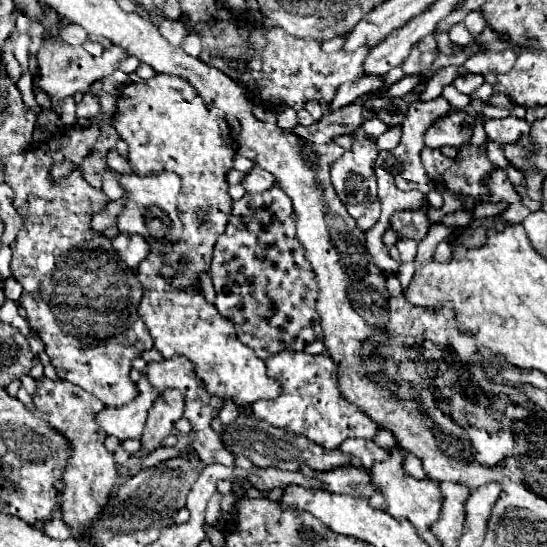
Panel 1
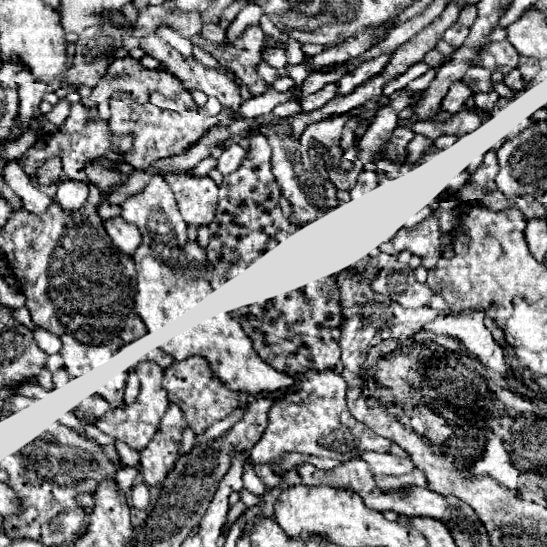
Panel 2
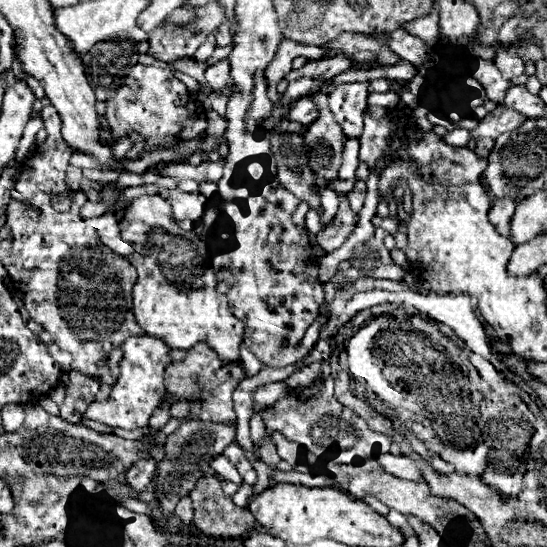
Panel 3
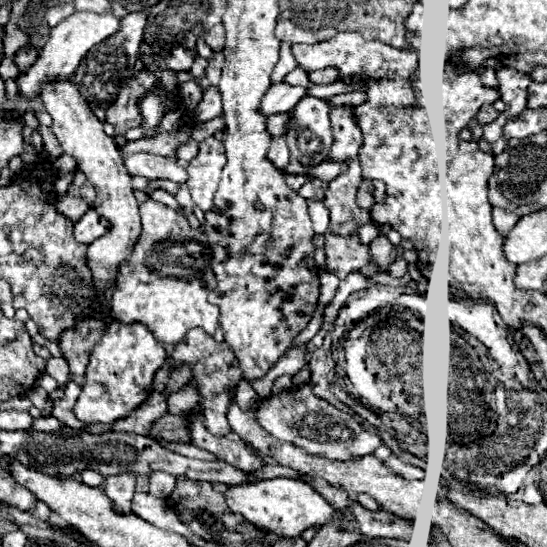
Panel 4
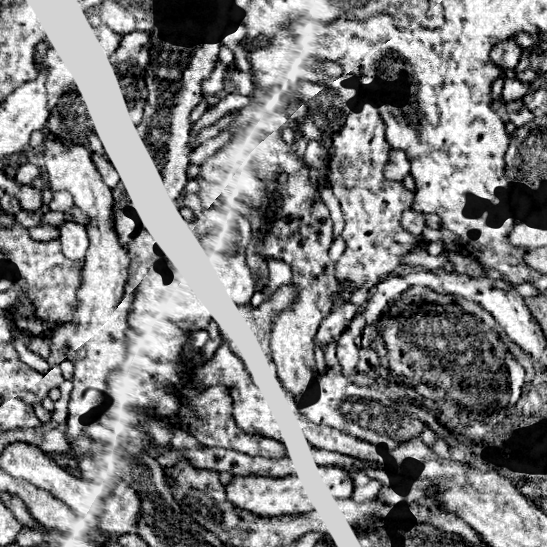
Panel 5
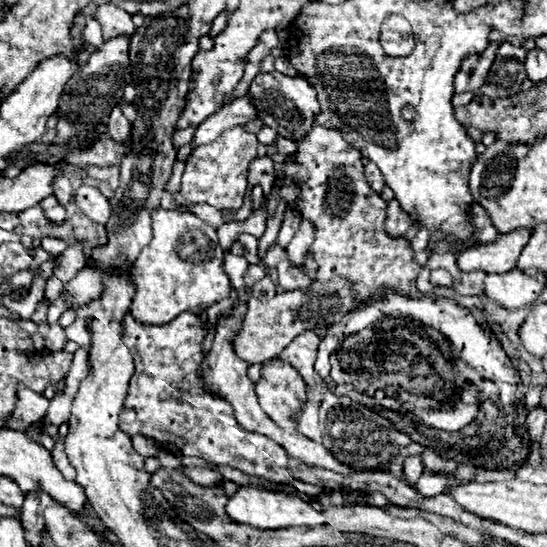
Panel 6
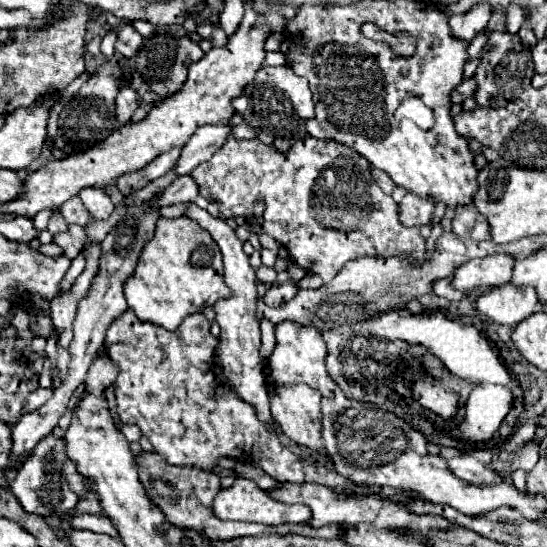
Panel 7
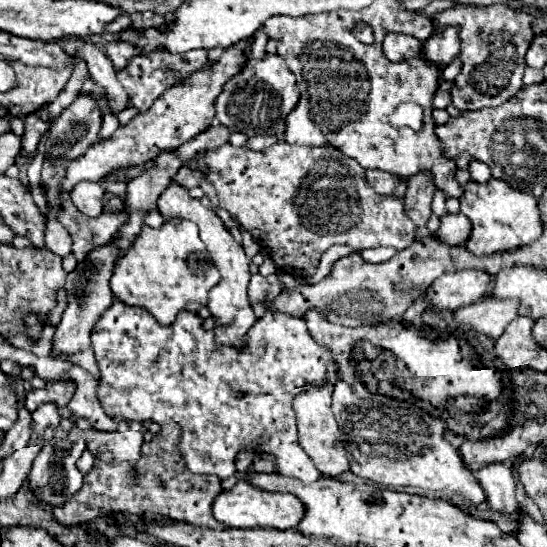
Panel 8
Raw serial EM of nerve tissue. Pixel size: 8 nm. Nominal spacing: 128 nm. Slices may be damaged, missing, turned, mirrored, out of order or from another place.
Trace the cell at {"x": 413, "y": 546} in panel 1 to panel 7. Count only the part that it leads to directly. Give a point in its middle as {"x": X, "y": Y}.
{"x": 244, "y": 502}

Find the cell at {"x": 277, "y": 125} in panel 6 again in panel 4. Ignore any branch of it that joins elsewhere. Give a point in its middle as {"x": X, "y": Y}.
{"x": 309, "y": 137}

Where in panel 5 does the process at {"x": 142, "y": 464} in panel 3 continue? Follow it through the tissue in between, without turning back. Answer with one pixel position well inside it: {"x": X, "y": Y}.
{"x": 122, "y": 514}

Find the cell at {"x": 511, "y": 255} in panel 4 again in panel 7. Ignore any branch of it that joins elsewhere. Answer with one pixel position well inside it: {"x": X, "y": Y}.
{"x": 496, "y": 271}

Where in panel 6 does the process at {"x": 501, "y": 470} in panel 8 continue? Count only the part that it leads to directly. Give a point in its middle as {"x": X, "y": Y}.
{"x": 432, "y": 463}

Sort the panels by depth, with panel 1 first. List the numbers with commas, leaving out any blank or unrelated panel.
1, 2, 3, 4, 5, 6, 7, 8

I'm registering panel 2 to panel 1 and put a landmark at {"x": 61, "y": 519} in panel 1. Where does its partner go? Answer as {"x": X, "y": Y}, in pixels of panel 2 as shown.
{"x": 74, "y": 535}

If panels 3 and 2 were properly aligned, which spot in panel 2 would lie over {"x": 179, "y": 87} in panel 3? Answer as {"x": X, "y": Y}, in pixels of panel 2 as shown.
{"x": 167, "y": 78}

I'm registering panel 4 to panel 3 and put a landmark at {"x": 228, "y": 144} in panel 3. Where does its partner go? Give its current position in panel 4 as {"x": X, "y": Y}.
{"x": 226, "y": 147}

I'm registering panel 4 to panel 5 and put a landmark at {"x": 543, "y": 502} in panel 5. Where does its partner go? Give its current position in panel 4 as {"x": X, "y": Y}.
{"x": 526, "y": 521}

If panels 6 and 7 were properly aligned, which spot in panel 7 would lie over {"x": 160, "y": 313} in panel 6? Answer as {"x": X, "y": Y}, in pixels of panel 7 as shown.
{"x": 165, "y": 319}

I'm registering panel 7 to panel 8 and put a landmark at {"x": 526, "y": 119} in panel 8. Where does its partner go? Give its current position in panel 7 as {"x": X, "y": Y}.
{"x": 535, "y": 117}

